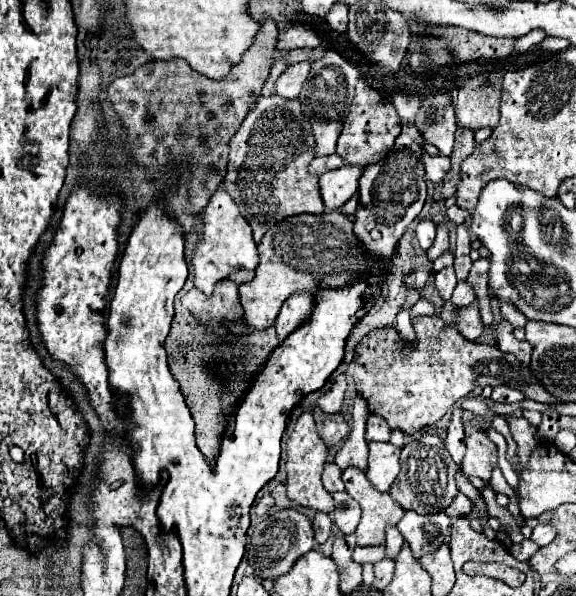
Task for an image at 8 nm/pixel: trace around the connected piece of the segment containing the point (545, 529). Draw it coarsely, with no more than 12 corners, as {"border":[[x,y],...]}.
{"border":[[548,525],[534,527],[530,539],[538,547],[548,545],[556,531]]}

